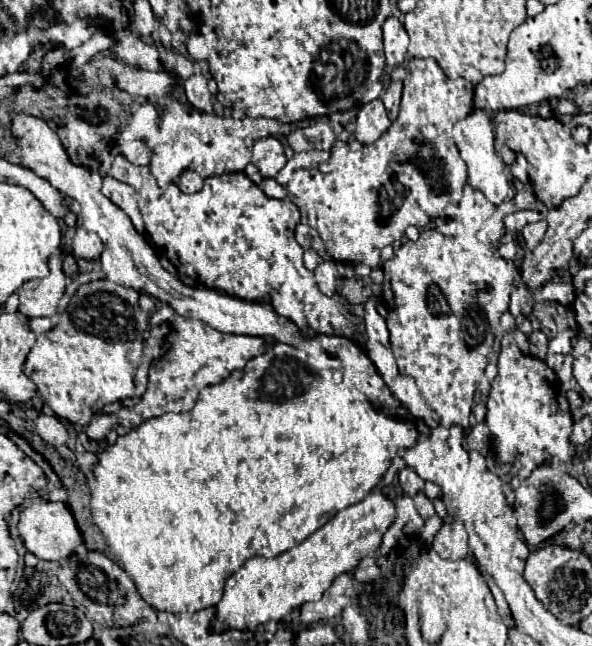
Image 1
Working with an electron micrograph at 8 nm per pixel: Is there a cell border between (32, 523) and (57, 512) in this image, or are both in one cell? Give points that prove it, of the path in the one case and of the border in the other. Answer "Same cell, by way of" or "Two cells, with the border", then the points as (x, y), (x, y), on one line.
Same cell, by way of (48, 509)

